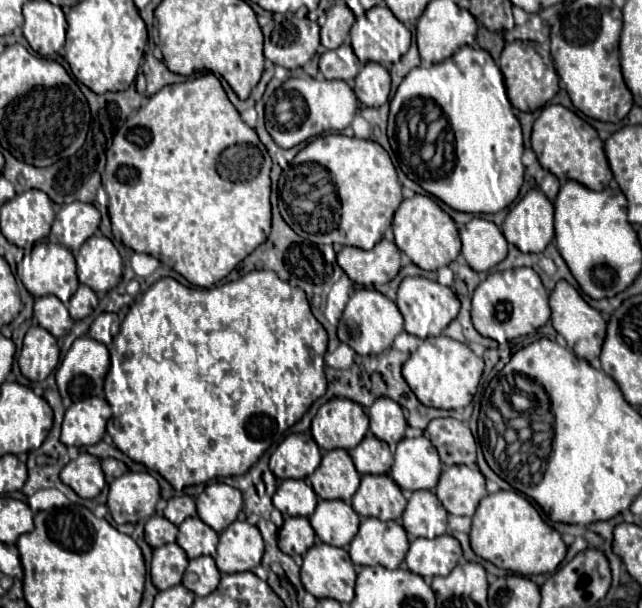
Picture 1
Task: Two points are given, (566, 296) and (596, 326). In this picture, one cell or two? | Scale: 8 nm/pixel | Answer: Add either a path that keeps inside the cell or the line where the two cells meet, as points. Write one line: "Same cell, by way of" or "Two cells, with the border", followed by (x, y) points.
Same cell, by way of (592, 327)

